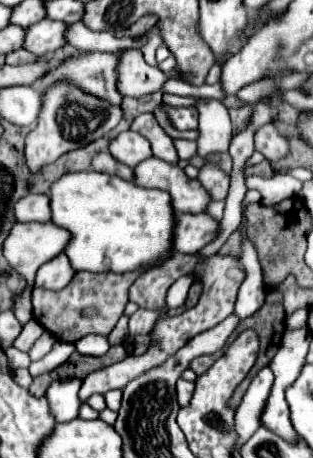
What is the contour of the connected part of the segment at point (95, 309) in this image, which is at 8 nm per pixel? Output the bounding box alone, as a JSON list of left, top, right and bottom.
[32,271,142,343]

